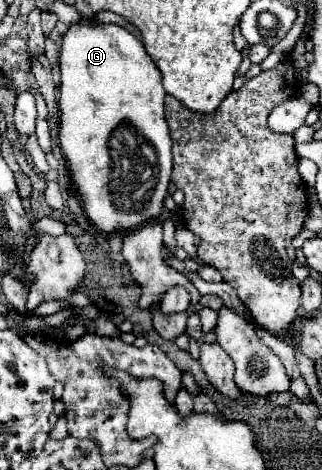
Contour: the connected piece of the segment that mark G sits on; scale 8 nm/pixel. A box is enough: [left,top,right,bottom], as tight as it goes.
[60,17,172,233]

